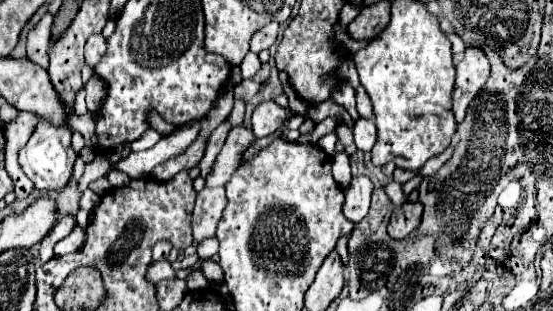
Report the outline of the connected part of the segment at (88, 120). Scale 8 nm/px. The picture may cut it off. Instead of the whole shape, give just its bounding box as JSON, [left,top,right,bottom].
[68,112,98,148]

